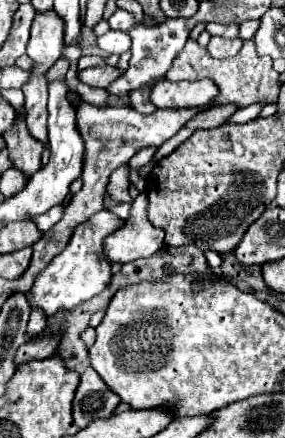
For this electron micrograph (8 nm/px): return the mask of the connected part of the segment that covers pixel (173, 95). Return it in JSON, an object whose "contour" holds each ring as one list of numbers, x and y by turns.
{"contour":[[162,79,150,91,150,101,156,107,180,109,180,107,200,107,208,105,218,95,216,85,210,79,202,81,178,81,172,83]]}

